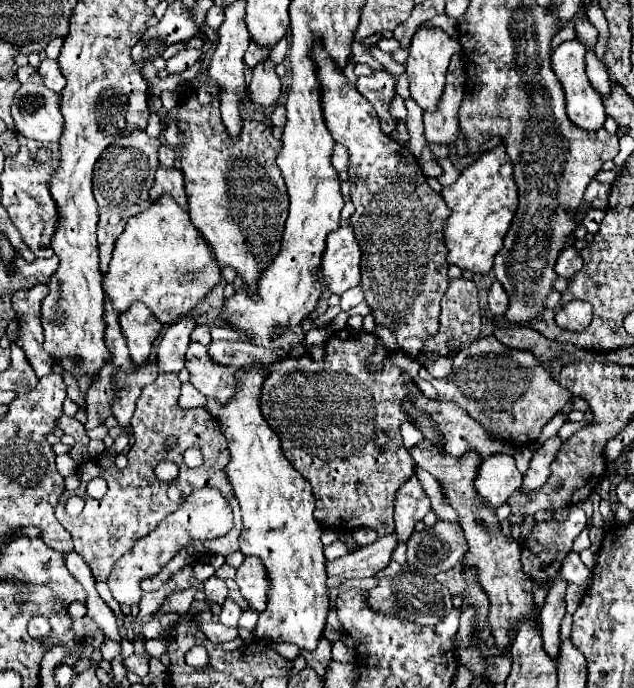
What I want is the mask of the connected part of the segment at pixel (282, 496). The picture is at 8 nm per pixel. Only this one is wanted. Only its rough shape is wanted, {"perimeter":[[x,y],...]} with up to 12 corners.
{"perimeter":[[258,409],[218,413],[240,551],[270,583],[254,635],[314,651],[330,613],[310,483]]}

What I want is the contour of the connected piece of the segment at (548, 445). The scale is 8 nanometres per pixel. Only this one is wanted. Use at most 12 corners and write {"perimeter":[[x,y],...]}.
{"perimeter":[[556,435],[532,457],[522,493],[530,495],[548,481],[550,463],[562,445]]}

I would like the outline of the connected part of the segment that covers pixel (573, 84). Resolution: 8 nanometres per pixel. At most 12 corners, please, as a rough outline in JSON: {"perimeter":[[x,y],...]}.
{"perimeter":[[564,41],[552,71],[566,93],[568,119],[600,129],[606,113],[586,77],[586,47]]}

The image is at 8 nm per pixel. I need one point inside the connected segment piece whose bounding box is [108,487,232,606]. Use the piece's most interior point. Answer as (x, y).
(206, 514)

